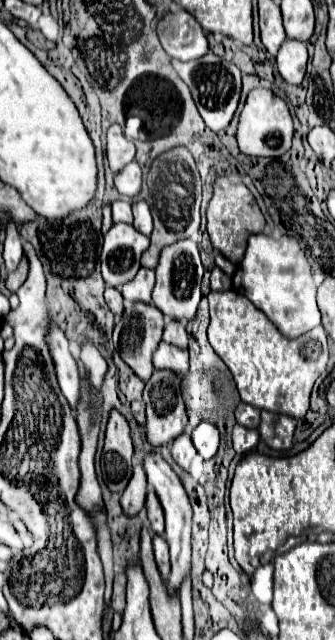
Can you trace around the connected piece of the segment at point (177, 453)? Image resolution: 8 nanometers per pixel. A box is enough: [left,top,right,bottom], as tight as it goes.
[170,428,196,470]

